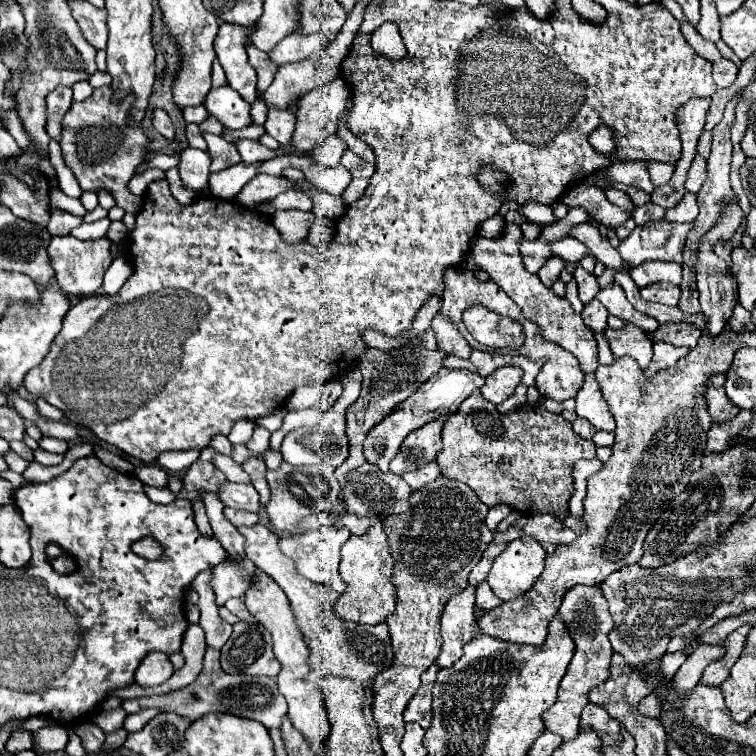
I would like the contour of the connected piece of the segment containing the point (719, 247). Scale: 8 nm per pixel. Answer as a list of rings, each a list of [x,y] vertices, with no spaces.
[[[741,222],[741,226],[737,228],[737,232],[733,234],[733,238],[731,240],[727,240],[727,242],[717,242],[715,244],[715,254],[719,256],[719,258],[723,258],[723,260],[727,260],[729,256],[731,256],[731,250],[733,248],[737,248],[737,246],[741,246],[741,236],[745,234],[745,222]]]

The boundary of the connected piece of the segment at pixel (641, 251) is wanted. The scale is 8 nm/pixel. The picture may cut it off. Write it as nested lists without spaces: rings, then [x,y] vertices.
[[[667,220],[637,226],[617,250],[633,266],[639,266],[647,260],[683,262],[685,238],[691,226],[693,224],[677,224]]]

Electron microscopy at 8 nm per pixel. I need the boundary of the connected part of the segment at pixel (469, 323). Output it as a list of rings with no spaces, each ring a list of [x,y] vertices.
[[[483,304],[469,306],[463,312],[463,322],[479,344],[491,348],[521,348],[525,342],[525,330],[517,320],[501,316]]]

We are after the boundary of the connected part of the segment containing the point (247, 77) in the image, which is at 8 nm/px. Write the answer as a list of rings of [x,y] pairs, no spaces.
[[[223,22],[215,38],[215,52],[227,74],[227,84],[235,88],[245,102],[253,104],[257,100],[257,76],[249,66],[245,52],[245,40],[249,38],[249,32],[253,32],[253,28],[241,28],[237,24]]]

